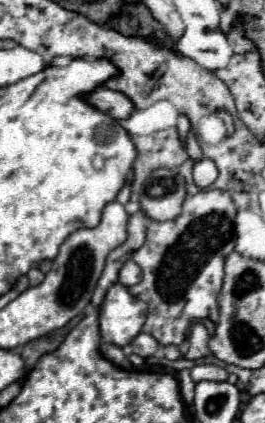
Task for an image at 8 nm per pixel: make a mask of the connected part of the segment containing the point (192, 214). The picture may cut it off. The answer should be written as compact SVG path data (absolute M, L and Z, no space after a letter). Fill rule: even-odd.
M206 189L206 191L200 191L198 195L192 195L192 197L186 197L184 201L184 207L182 207L182 215L174 221L150 221L148 223L148 239L146 243L134 253L134 263L142 269L142 281L134 287L130 287L130 293L134 293L134 297L142 299L144 303L148 303L148 317L146 317L146 323L142 327L144 333L150 333L160 345L182 345L184 339L186 339L186 329L190 325L190 321L212 321L212 323L218 323L218 293L222 289L222 277L224 277L224 261L226 257L234 251L234 221L232 221L232 215L236 213L236 205L232 201L232 197L226 193L226 191L220 191L220 189Z

